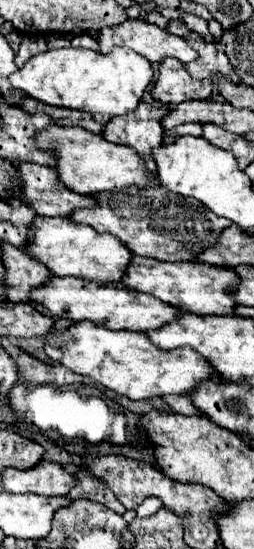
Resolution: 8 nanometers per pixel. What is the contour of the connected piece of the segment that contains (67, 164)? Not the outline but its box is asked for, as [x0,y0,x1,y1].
[38,126,160,194]

